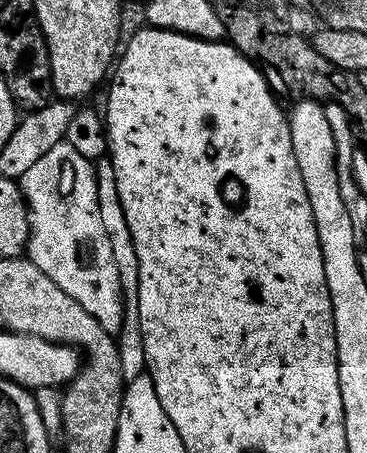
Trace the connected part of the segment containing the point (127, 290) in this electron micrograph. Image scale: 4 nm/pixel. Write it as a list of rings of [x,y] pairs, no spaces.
[[[103,157],[95,160],[95,173],[99,186],[100,207],[104,207],[104,223],[108,223],[108,235],[112,235],[112,251],[116,251],[116,265],[121,277],[121,289],[124,297],[124,325],[118,336],[120,360],[125,380],[145,374],[144,346],[140,332],[138,317],[138,253],[134,253],[134,237],[130,237],[130,229],[126,225],[126,213],[122,213],[122,201],[118,201],[118,185],[114,177],[114,165],[111,158]]]

